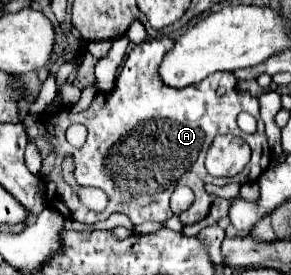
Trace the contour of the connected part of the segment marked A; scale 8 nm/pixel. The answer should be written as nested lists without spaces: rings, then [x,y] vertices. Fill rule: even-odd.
[[[160,37],[160,39],[152,39],[136,45],[128,53],[128,59],[124,61],[124,69],[120,77],[116,77],[116,87],[110,93],[96,93],[96,97],[92,99],[92,105],[82,113],[62,113],[62,111],[54,113],[54,117],[48,117],[44,121],[48,129],[46,139],[40,139],[40,141],[30,139],[42,149],[42,157],[46,157],[46,153],[50,151],[50,141],[52,141],[52,147],[56,149],[56,169],[44,177],[46,201],[50,207],[60,211],[66,219],[70,217],[80,223],[96,223],[96,221],[108,219],[112,213],[124,213],[132,219],[134,225],[140,225],[146,221],[166,221],[174,215],[170,207],[170,197],[176,185],[188,185],[194,191],[196,199],[190,205],[190,209],[180,213],[180,221],[182,225],[192,225],[206,217],[208,207],[214,201],[214,197],[208,197],[208,193],[204,191],[206,183],[214,183],[214,185],[252,183],[270,165],[272,153],[260,119],[258,99],[252,97],[248,91],[238,91],[232,73],[214,73],[206,77],[206,81],[198,85],[182,87],[182,89],[174,89],[166,85],[160,79],[158,67],[164,55],[172,47],[174,47],[172,37]],[[242,111],[248,111],[258,119],[258,131],[254,135],[246,135],[244,131],[238,129],[236,117]],[[72,123],[82,123],[88,129],[88,139],[82,149],[72,147],[66,141],[66,129]],[[218,125],[222,127],[222,131],[230,129],[234,135],[242,137],[252,149],[250,163],[244,167],[242,173],[234,177],[214,179],[204,169],[208,143],[212,143],[214,137],[220,135]],[[116,137],[118,137],[118,157],[116,157]],[[54,143],[62,143],[62,145],[54,145]],[[66,157],[74,159],[74,179],[78,185],[100,187],[108,193],[110,203],[106,211],[94,213],[78,201],[76,193],[62,177],[62,161]]]

